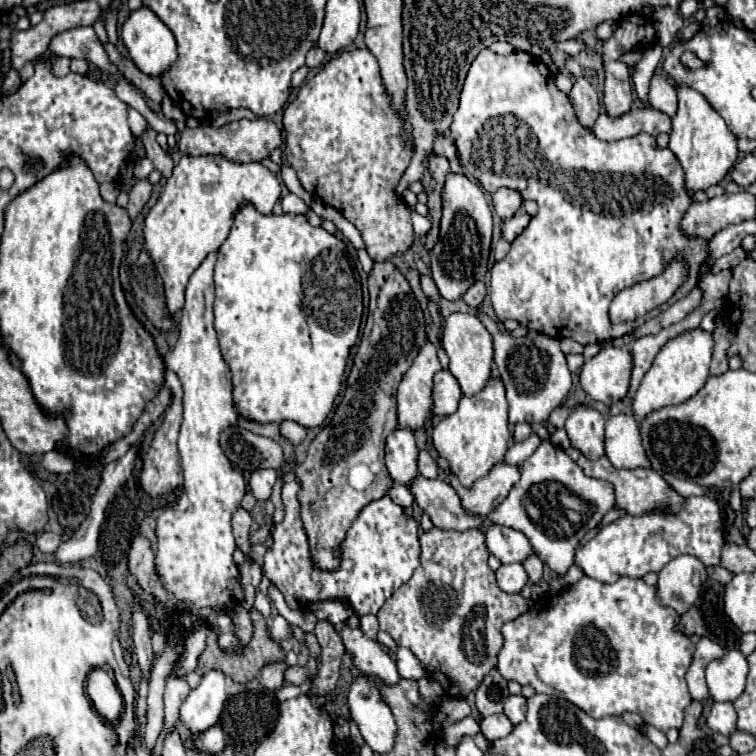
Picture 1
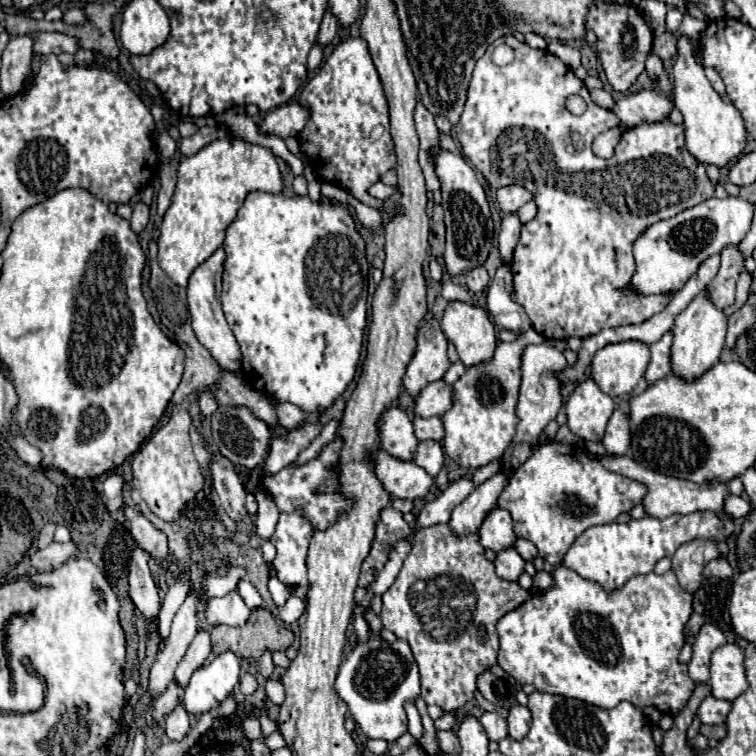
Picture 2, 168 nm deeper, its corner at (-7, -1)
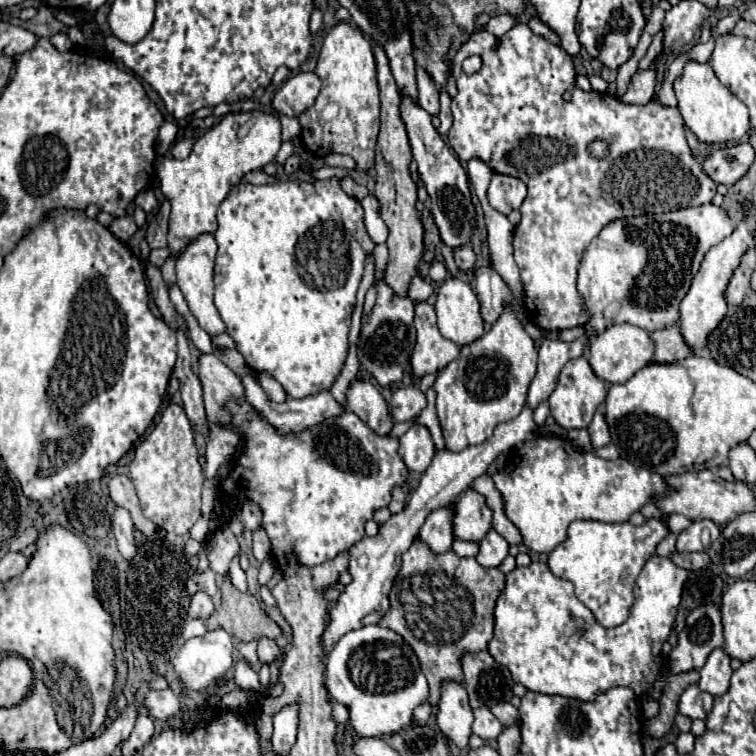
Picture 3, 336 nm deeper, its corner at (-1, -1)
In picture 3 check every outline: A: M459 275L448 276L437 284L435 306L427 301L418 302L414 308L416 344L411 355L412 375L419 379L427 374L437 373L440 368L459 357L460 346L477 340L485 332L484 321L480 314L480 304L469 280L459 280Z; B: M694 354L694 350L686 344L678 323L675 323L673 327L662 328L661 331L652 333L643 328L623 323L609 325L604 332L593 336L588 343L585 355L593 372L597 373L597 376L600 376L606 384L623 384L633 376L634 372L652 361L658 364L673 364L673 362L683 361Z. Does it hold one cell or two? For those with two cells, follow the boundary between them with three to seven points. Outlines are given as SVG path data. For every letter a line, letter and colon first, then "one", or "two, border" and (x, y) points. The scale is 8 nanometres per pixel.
A: two, border (434, 306), (438, 330), (459, 347)
B: two, border (650, 333), (655, 346), (652, 360)

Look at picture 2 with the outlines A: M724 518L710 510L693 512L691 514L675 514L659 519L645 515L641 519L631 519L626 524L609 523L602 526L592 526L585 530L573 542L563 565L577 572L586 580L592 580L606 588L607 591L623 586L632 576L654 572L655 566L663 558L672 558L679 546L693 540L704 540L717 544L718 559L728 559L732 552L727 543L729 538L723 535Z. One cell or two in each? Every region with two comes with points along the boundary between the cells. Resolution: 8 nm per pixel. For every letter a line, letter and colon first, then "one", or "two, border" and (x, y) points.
A: one

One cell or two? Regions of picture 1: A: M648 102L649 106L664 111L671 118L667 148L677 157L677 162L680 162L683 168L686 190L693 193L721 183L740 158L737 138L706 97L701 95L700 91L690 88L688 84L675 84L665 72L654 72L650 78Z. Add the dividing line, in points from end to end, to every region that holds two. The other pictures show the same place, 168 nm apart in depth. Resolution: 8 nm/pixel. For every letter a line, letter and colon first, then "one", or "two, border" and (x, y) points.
A: two, border (675, 84), (677, 107), (670, 117)

